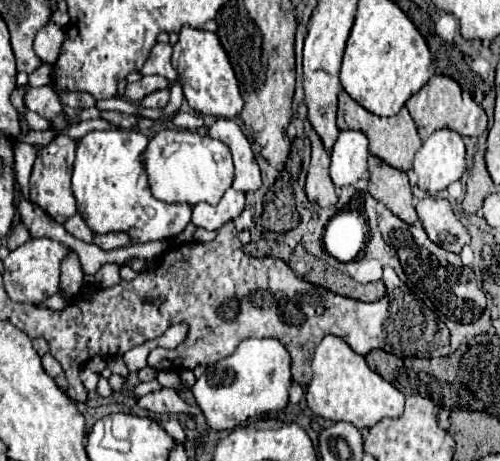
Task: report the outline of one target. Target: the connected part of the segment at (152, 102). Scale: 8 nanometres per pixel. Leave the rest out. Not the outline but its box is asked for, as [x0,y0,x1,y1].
[142,88,170,108]

